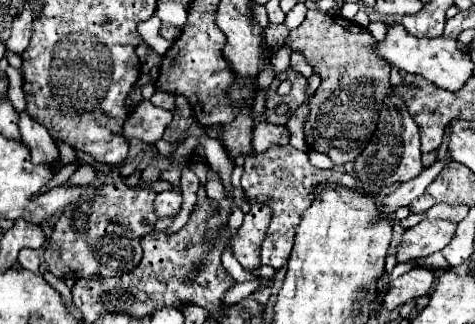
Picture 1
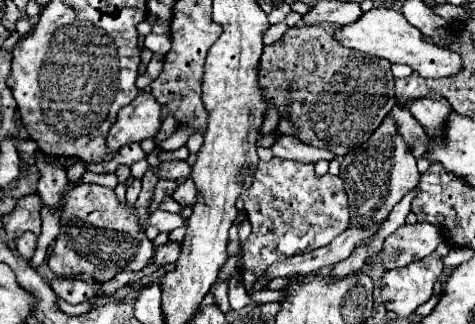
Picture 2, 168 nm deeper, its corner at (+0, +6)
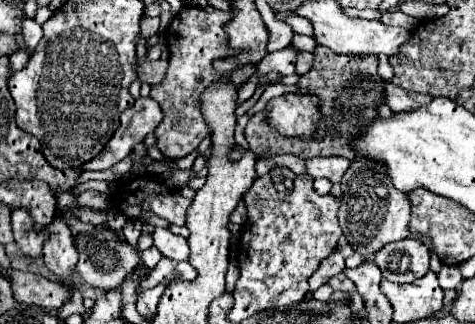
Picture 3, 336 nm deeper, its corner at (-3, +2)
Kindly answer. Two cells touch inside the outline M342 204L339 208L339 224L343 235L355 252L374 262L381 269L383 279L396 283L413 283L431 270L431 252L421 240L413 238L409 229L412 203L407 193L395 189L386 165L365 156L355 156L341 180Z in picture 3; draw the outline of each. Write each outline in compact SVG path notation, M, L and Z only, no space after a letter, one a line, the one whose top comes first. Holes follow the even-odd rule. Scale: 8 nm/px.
M355 156L341 180L342 204L339 224L355 252L373 262L373 253L388 243L412 236L409 229L412 203L407 193L395 189L386 165L365 156Z
M413 236L388 243L373 253L373 262L381 269L383 279L396 283L413 283L431 270L431 252L421 240Z

